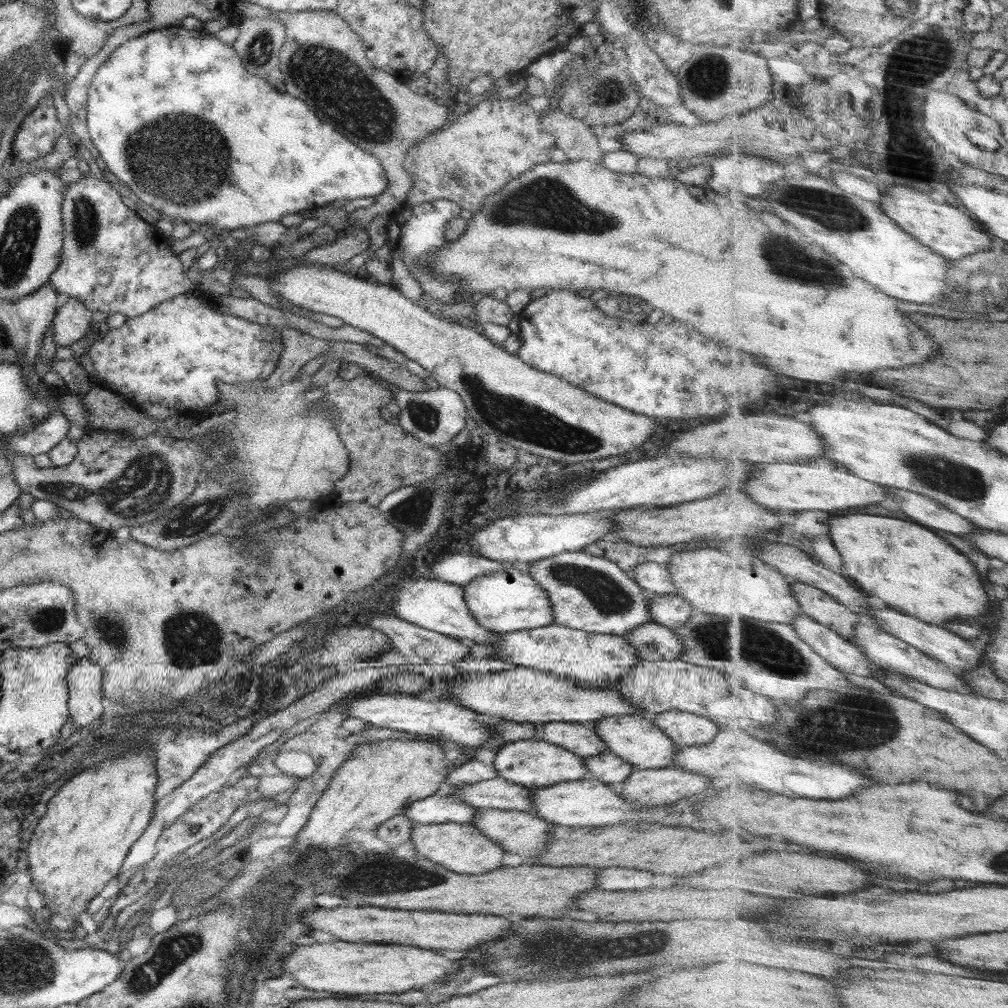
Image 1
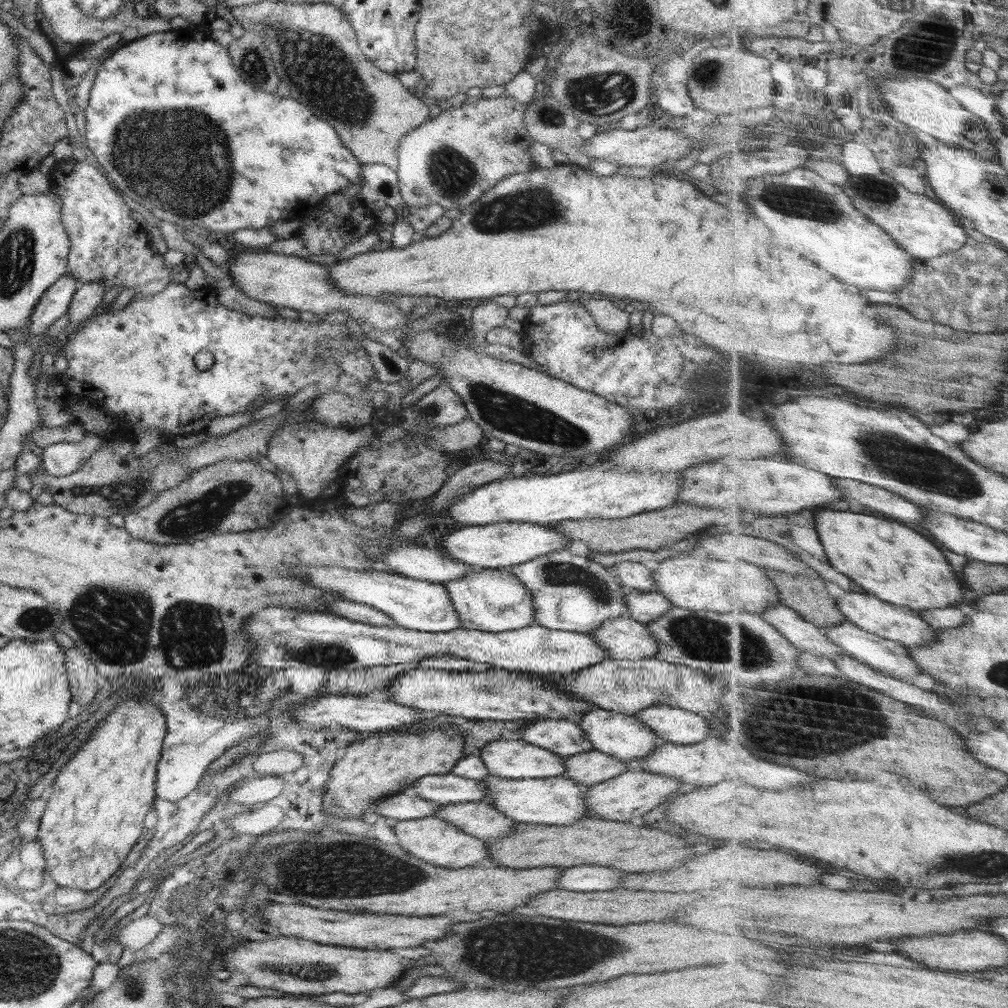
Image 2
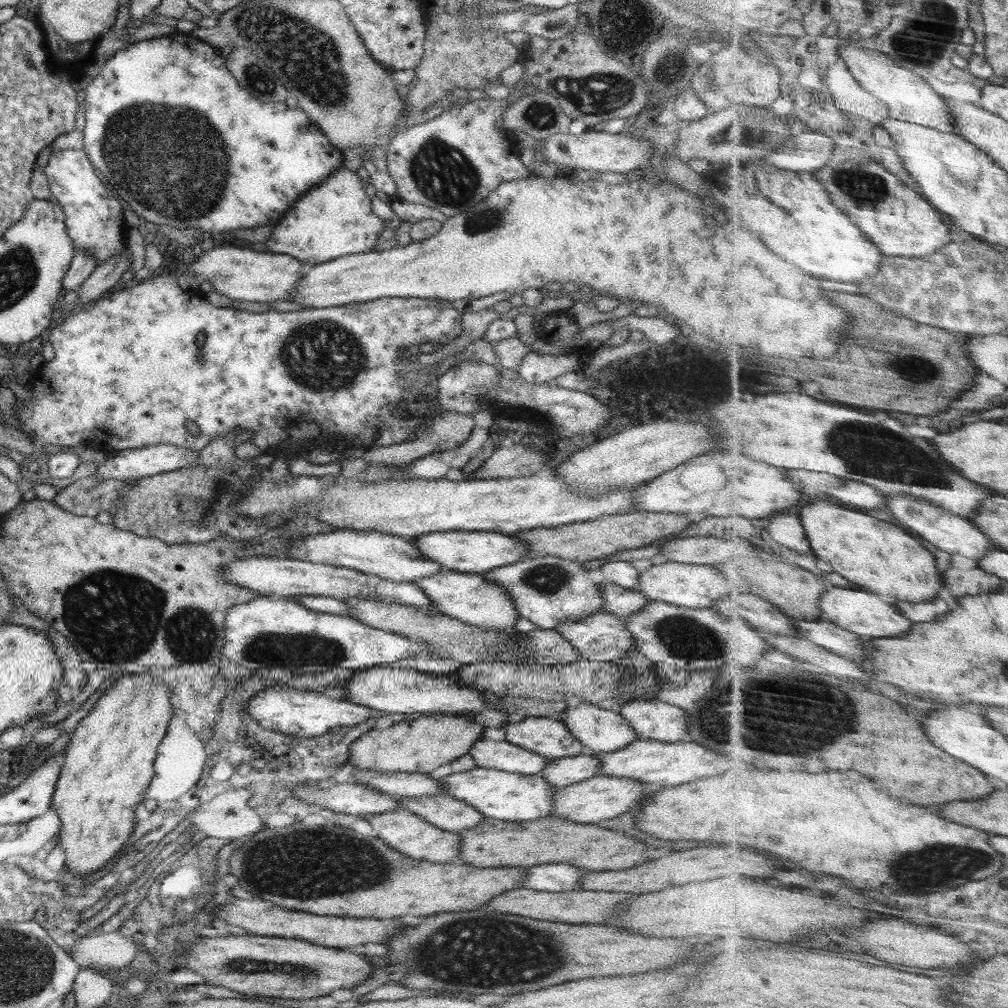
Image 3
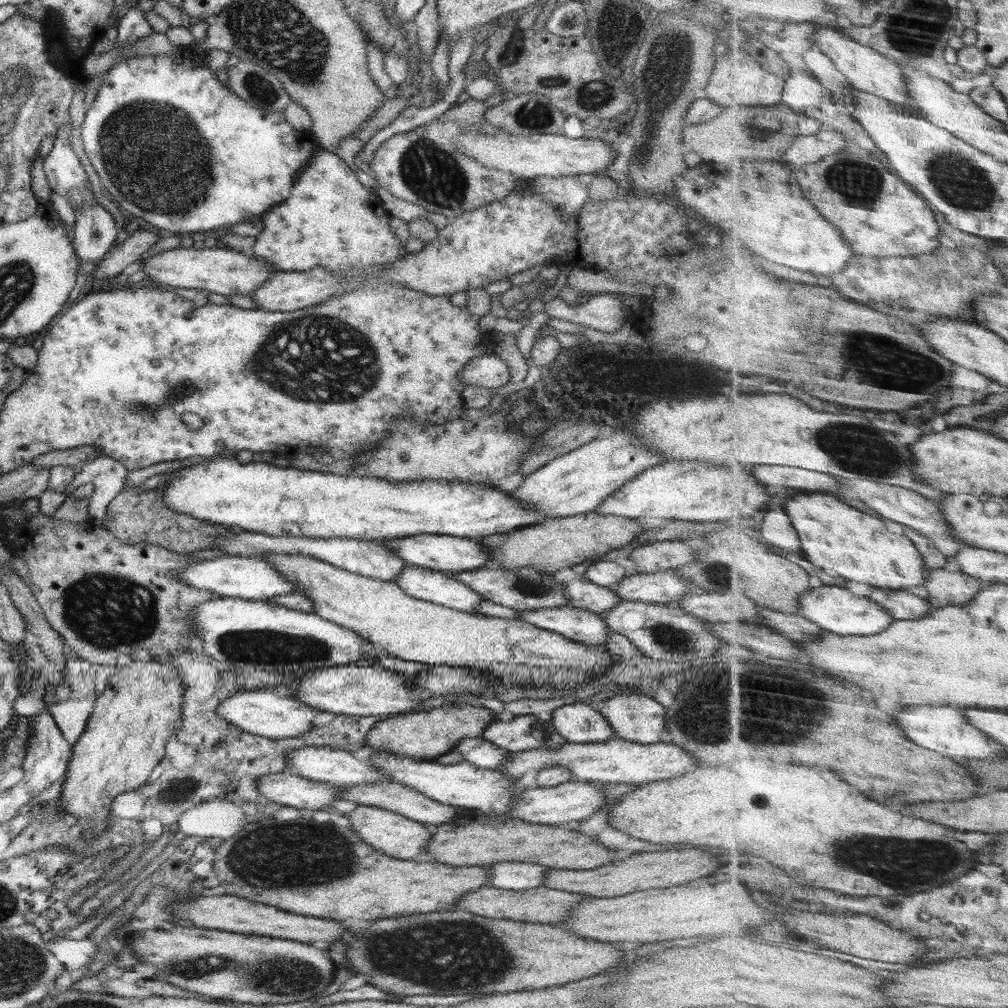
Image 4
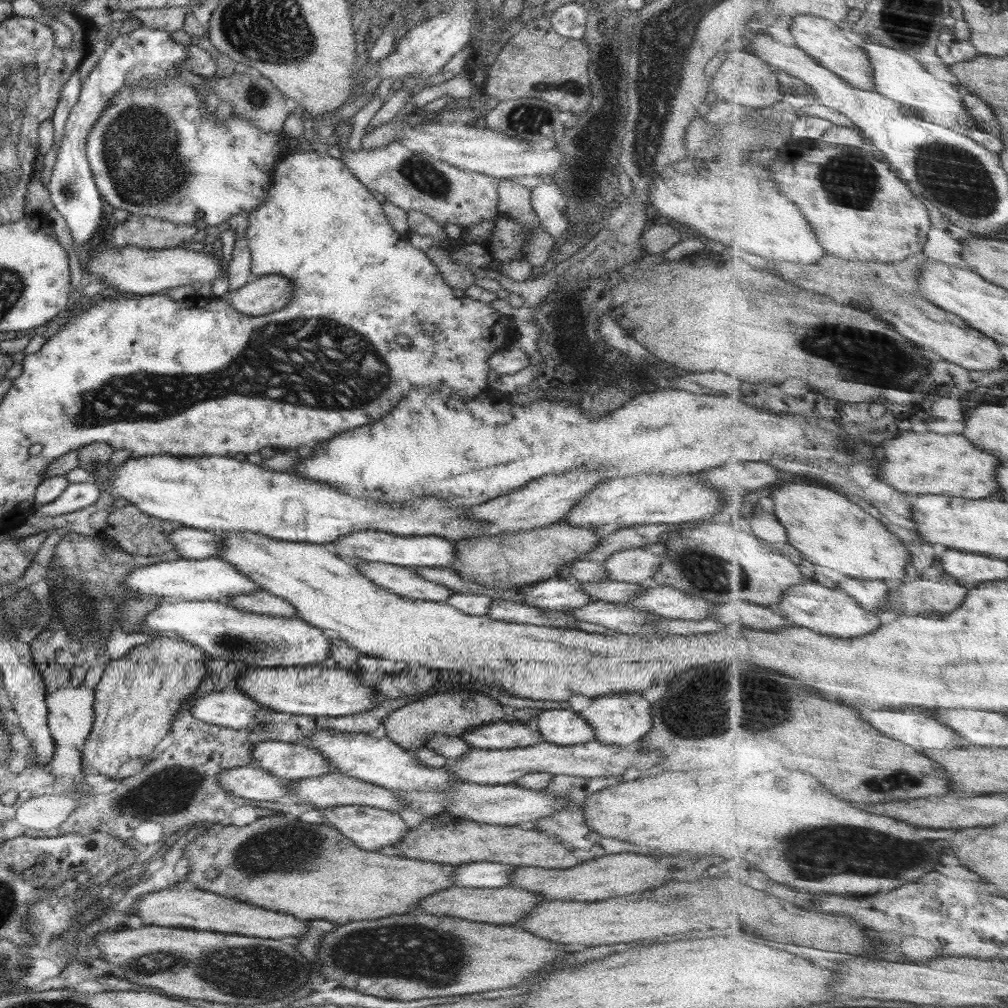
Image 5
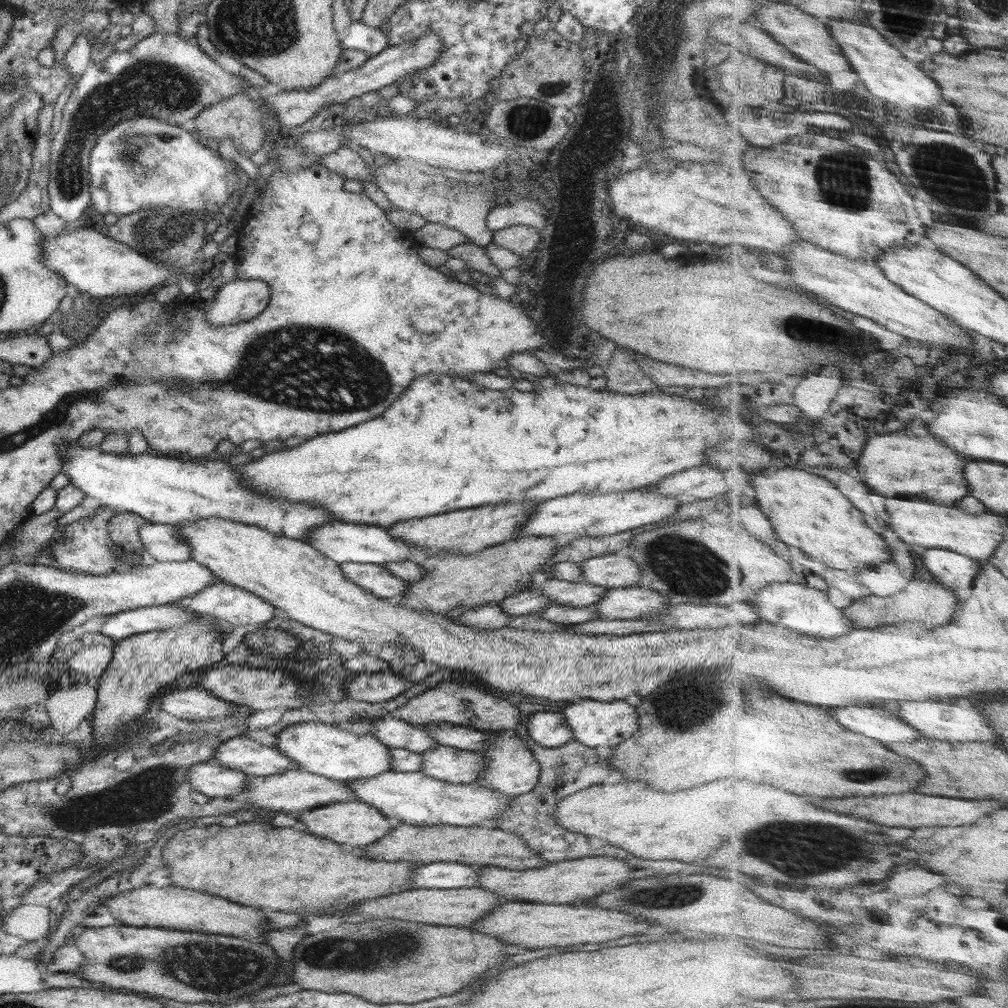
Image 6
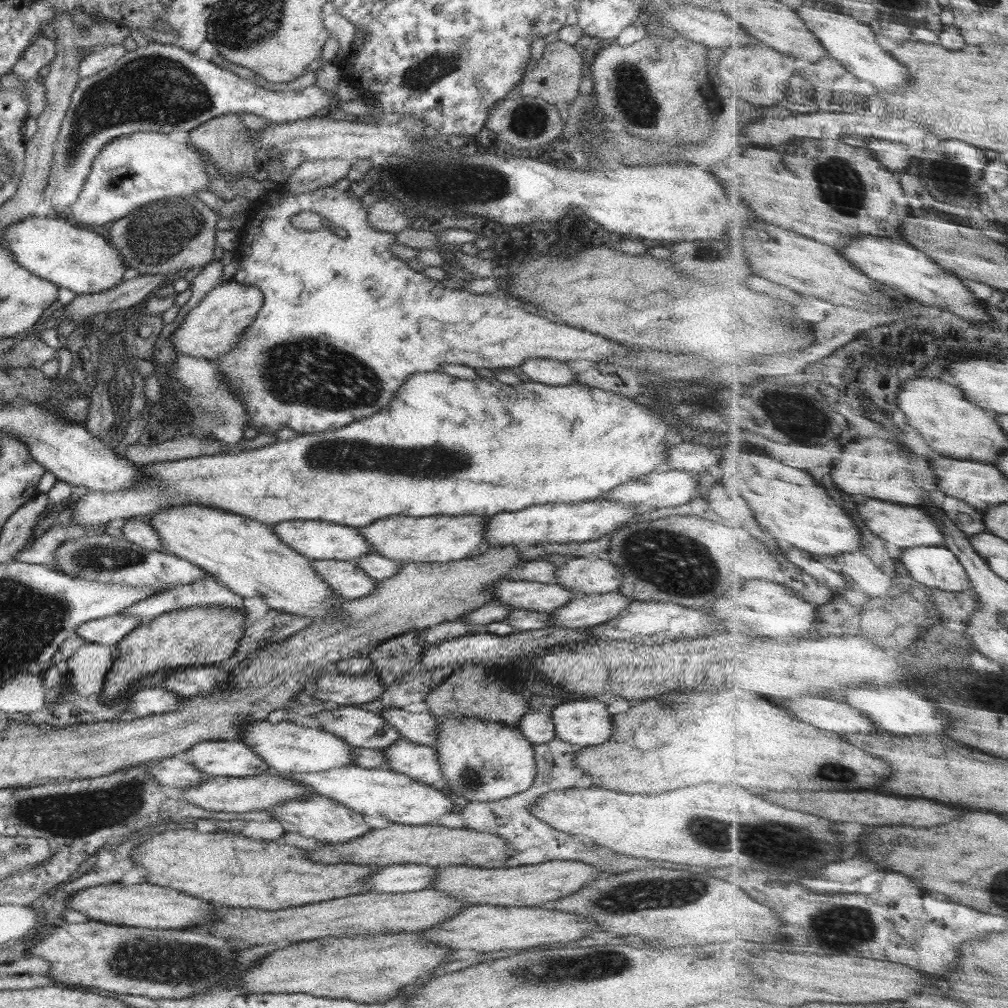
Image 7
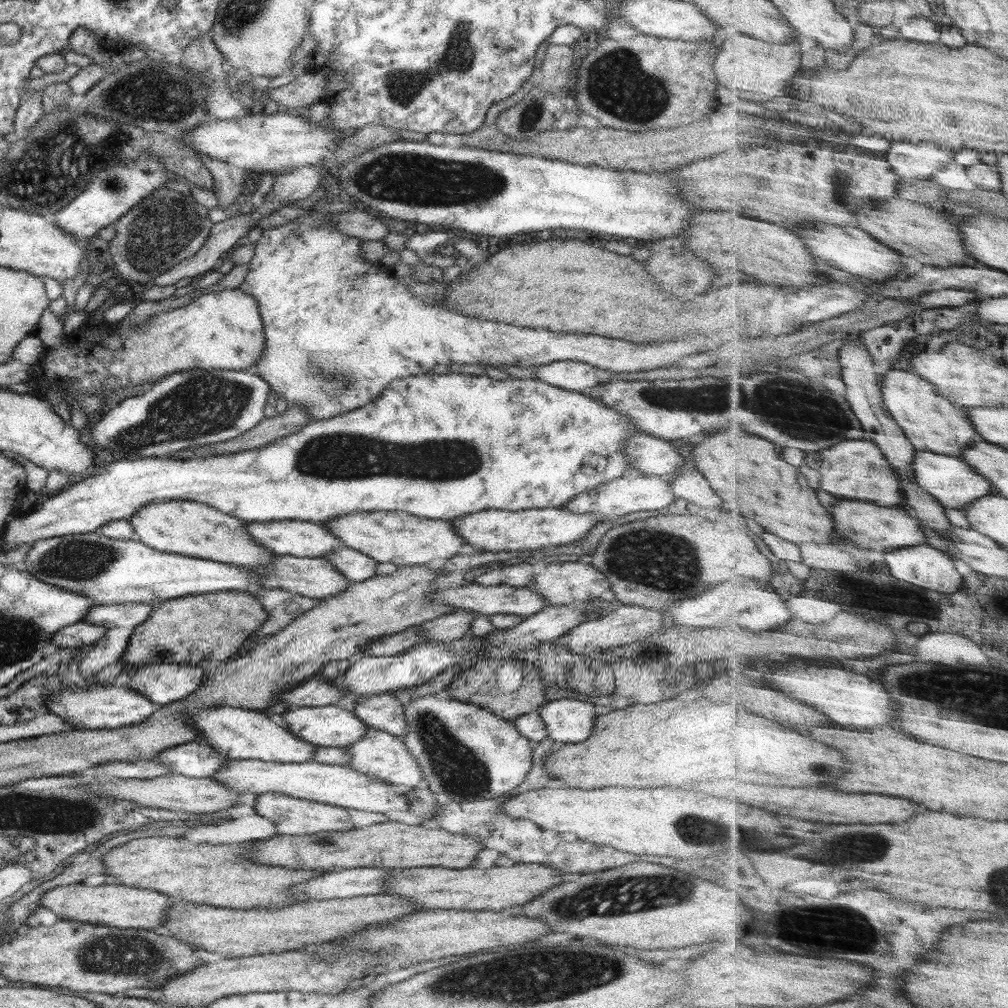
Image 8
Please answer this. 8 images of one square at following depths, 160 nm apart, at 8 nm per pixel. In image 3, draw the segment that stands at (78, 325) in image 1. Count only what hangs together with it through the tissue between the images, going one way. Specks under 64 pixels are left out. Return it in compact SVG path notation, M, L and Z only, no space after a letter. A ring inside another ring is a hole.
M114 255L97 264L88 279L80 285L78 290L79 307L84 308L88 304L92 304L96 299L102 297L104 292L114 288L128 270L134 270L133 264L124 255Z

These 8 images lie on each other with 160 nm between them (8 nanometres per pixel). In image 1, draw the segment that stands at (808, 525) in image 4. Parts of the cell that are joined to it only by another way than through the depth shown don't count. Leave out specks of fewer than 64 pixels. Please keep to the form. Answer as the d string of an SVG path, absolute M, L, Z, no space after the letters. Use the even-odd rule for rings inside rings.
M852 514L844 518L832 518L831 538L844 557L844 572L858 585L863 587L877 603L900 608L901 612L908 615L944 626L945 622L954 622L962 618L983 618L990 612L992 604L988 597L988 590L984 588L984 580L978 567L964 556L956 546L952 546L948 540L932 532L930 528L924 528L920 524L906 522L907 517L888 518L878 514Z

